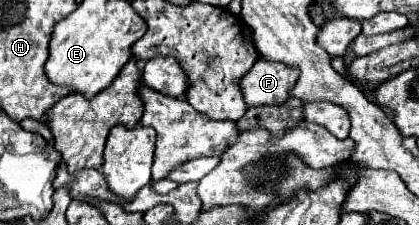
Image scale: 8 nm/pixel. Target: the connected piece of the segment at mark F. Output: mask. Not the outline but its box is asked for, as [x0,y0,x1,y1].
[241,59,299,105]

